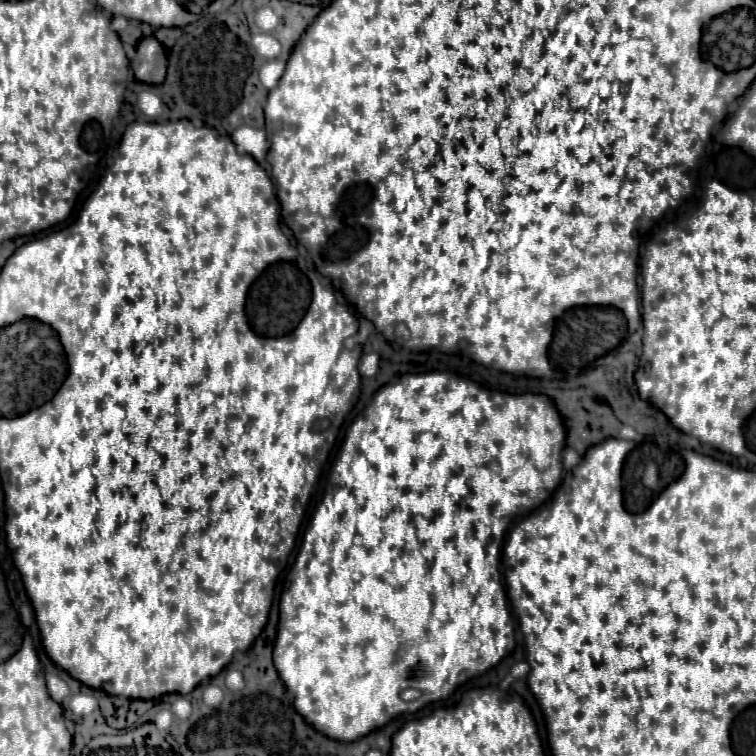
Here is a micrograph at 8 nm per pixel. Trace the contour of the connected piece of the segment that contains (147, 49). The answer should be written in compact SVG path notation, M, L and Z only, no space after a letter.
M152 36L142 38L136 46L136 56L130 62L130 66L138 82L154 84L154 86L162 84L166 76L166 66L168 66L162 44Z

